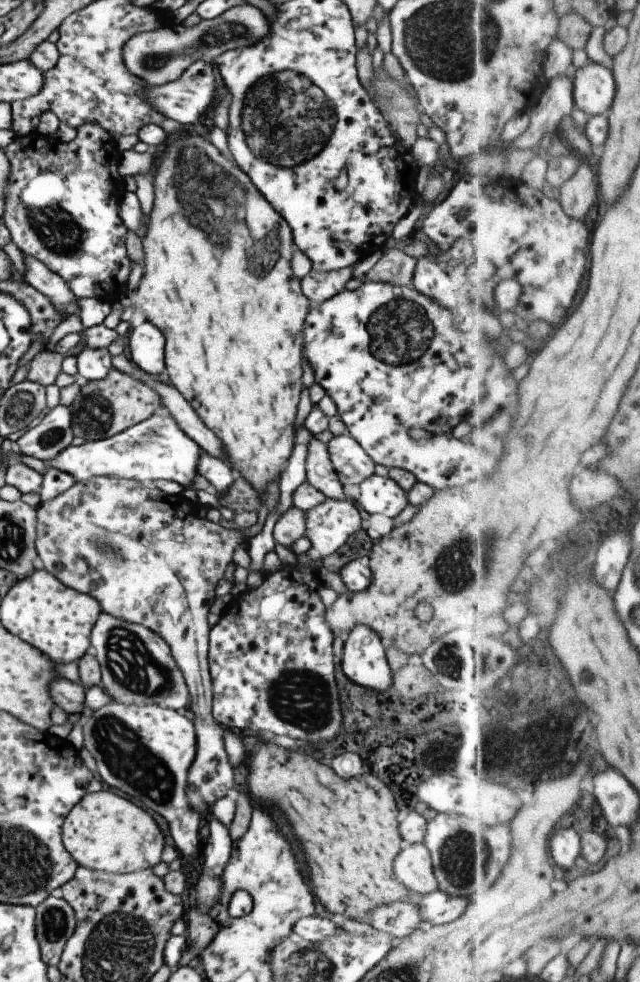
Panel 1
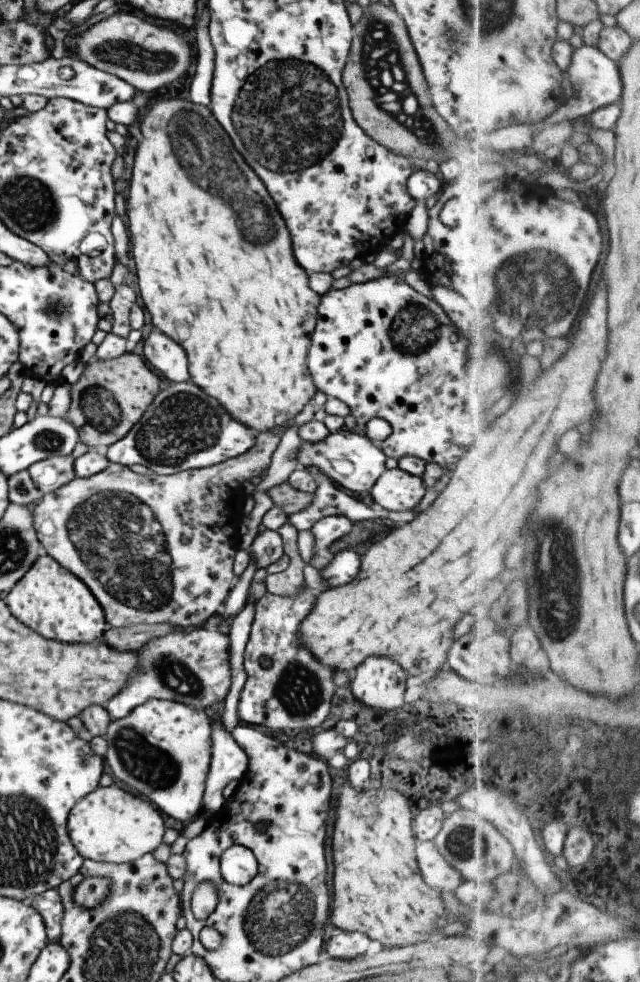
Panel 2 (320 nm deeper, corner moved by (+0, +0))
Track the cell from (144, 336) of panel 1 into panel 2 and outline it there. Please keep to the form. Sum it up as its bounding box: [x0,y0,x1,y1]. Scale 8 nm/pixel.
[143,328,189,383]

